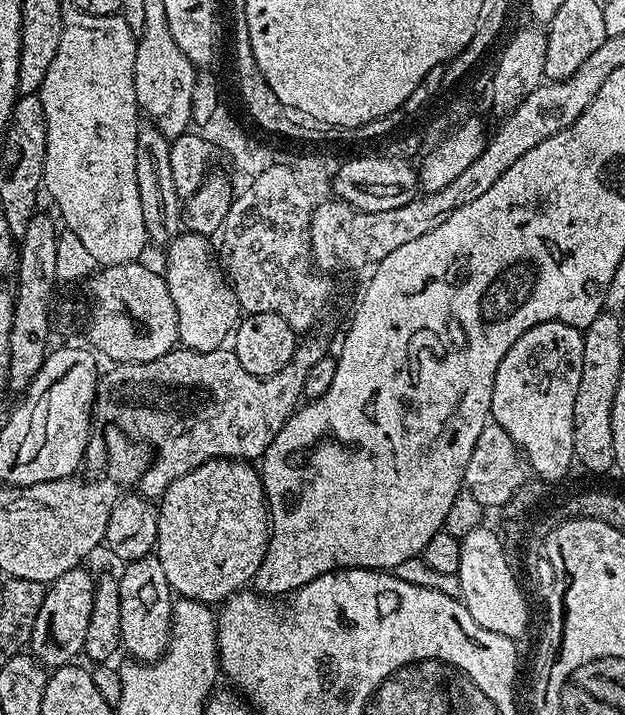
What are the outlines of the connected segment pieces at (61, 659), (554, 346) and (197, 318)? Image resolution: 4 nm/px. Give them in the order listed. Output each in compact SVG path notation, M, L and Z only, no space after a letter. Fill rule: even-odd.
M81 566L74 570L66 570L62 578L47 585L44 601L38 616L34 621L33 634L30 643L31 655L45 669L55 670L63 664L71 664L84 651L86 626L90 623L90 610L94 610L94 594L96 593L95 575L87 572L87 567Z
M557 320L542 322L526 330L526 334L522 334L522 338L506 350L506 358L502 358L494 378L491 419L506 430L526 457L529 469L545 482L562 479L564 473L574 466L574 398L578 394L578 382L582 379L583 345L581 329Z
M184 230L173 238L166 253L168 257L164 260L162 275L177 310L179 343L195 352L225 347L242 319L242 311L213 241L200 233Z

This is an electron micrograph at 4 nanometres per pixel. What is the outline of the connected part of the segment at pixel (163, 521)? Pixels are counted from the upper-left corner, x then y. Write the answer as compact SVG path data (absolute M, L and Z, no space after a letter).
M211 460L170 482L163 496L159 497L154 555L158 562L162 562L166 582L177 597L219 606L229 596L251 585L268 549L269 535L268 497L264 495L261 473L247 460Z

